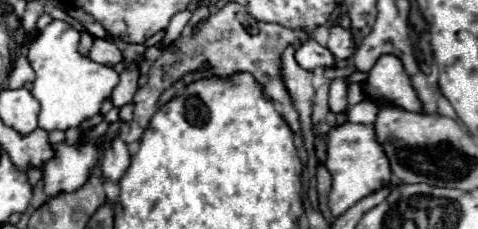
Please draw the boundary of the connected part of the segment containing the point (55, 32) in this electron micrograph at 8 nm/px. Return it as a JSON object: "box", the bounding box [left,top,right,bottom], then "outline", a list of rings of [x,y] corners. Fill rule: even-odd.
{"box":[29,20,119,132],"outline":[[[53,20],[31,42],[29,64],[35,70],[31,94],[41,104],[39,128],[47,132],[77,128],[83,120],[99,114],[103,100],[111,96],[119,82],[119,74],[113,68],[97,64],[91,58],[79,54],[79,38],[81,34],[71,24]]]}

